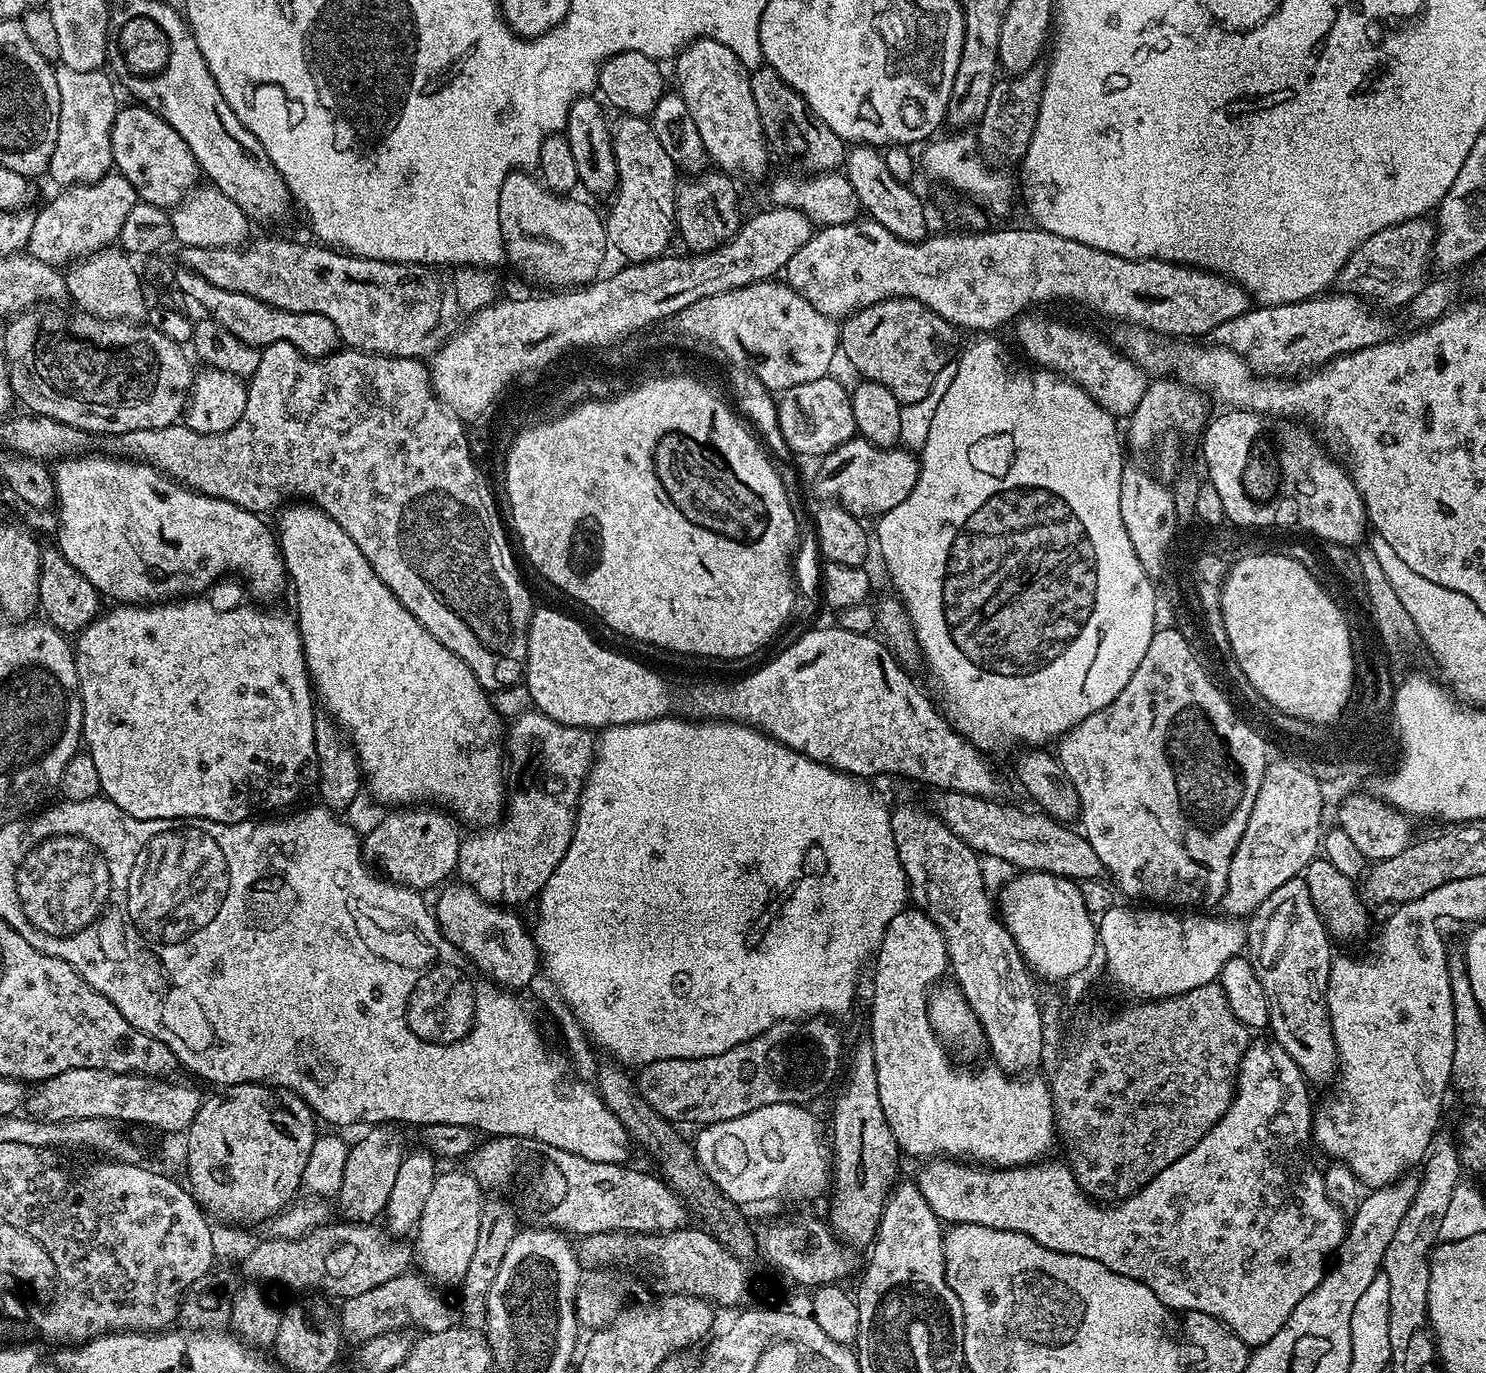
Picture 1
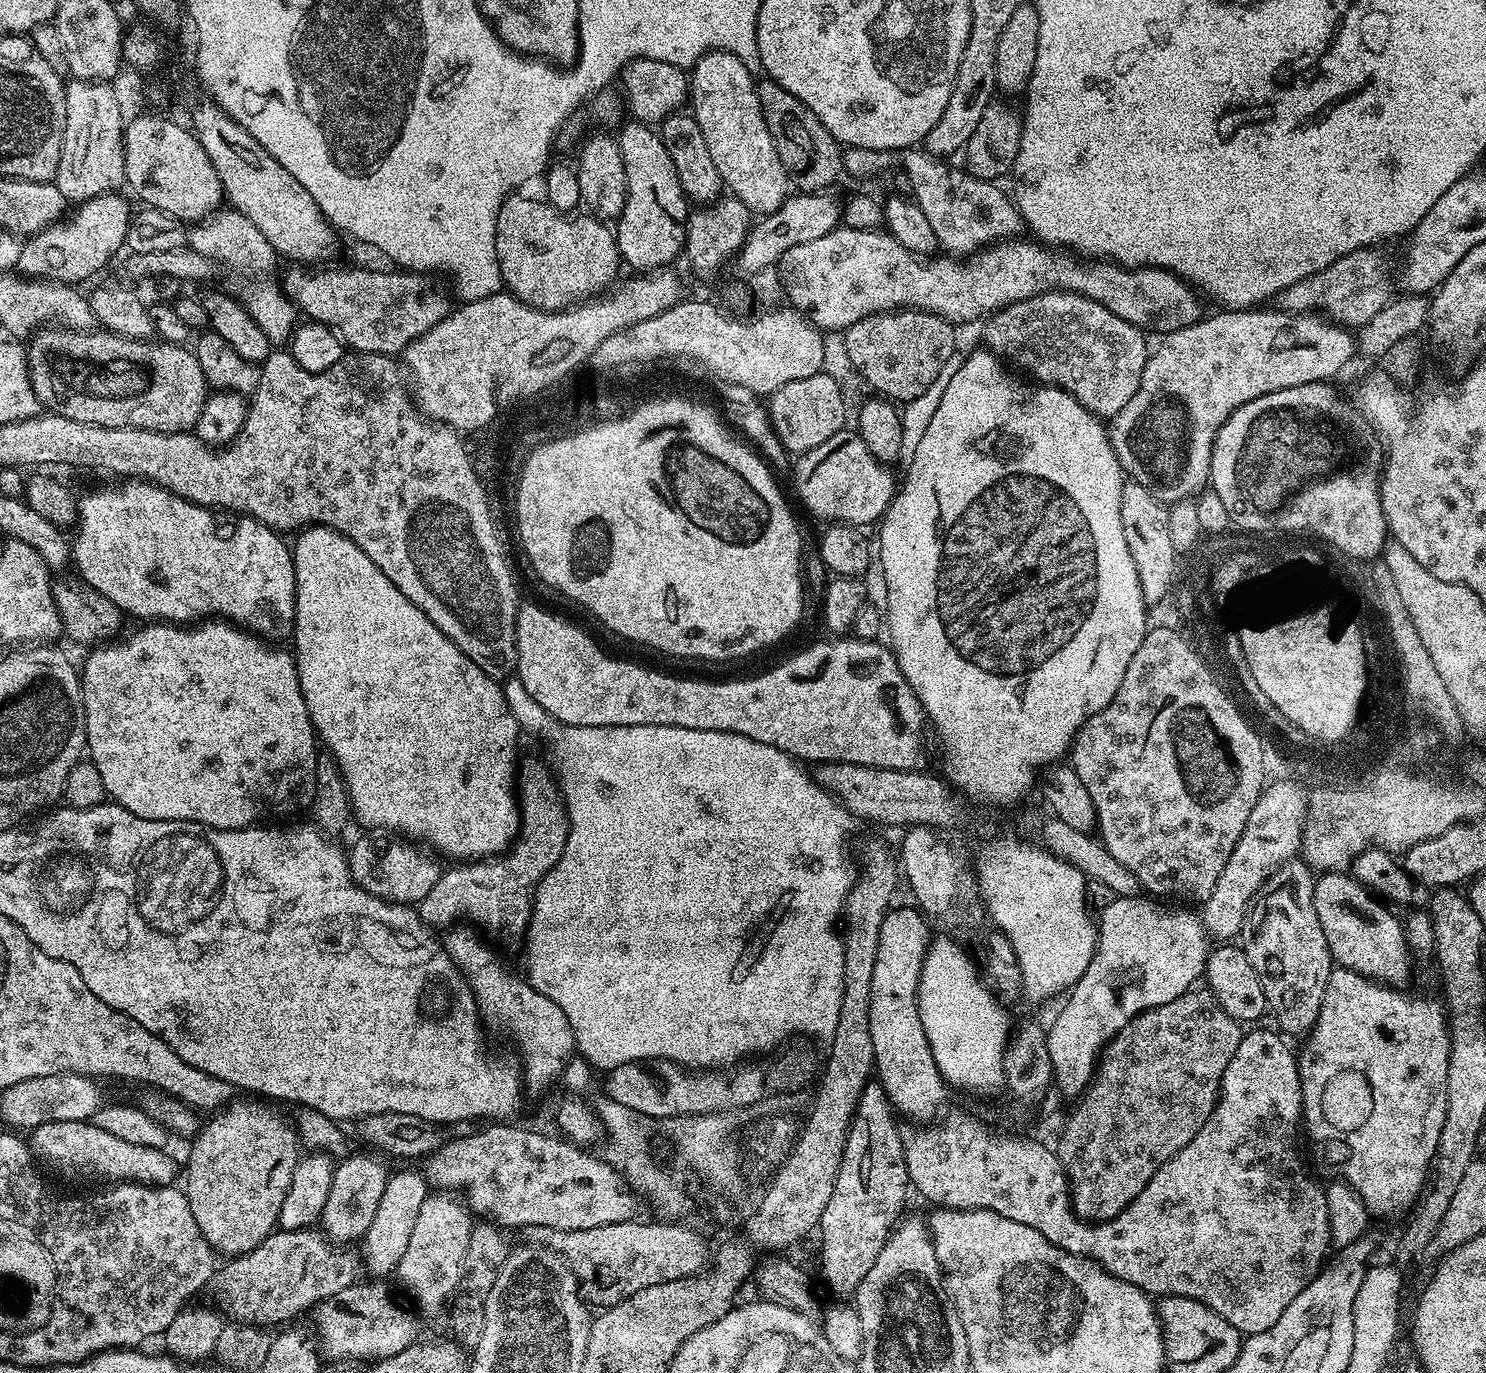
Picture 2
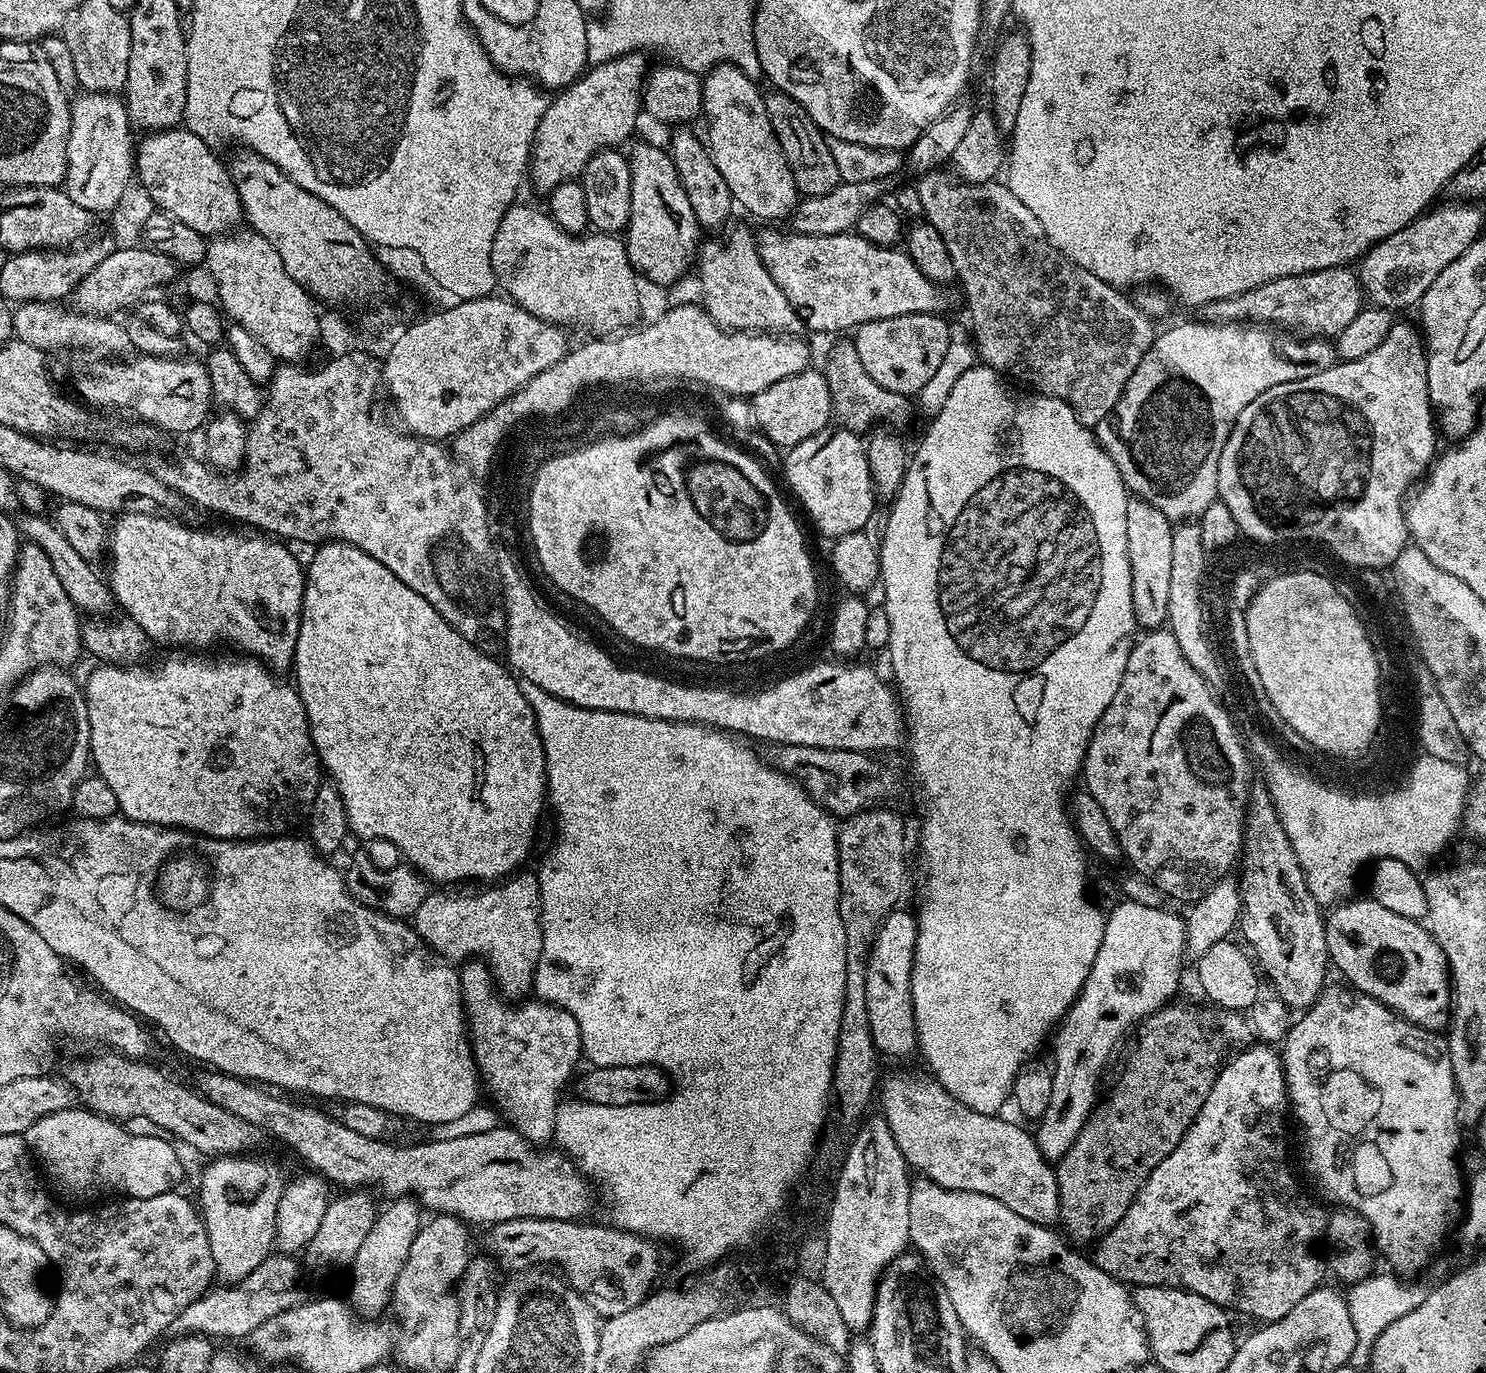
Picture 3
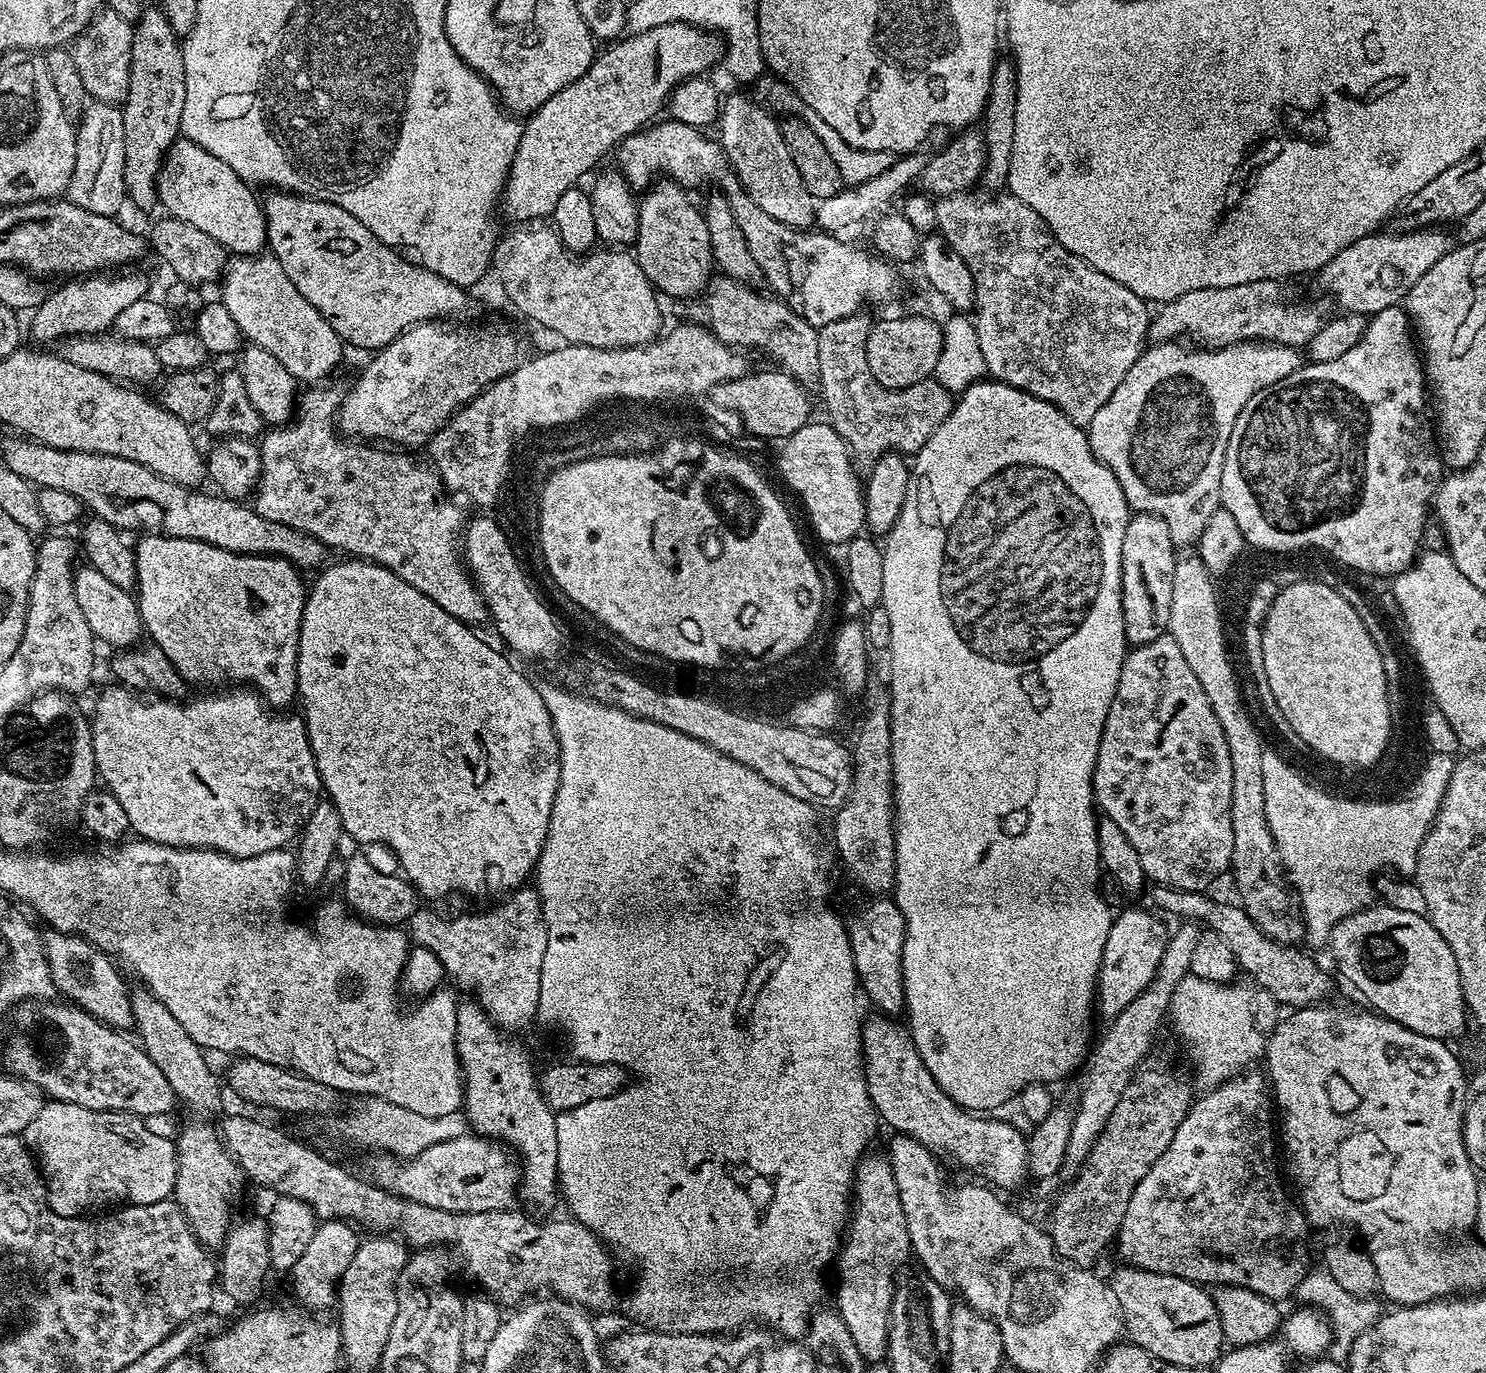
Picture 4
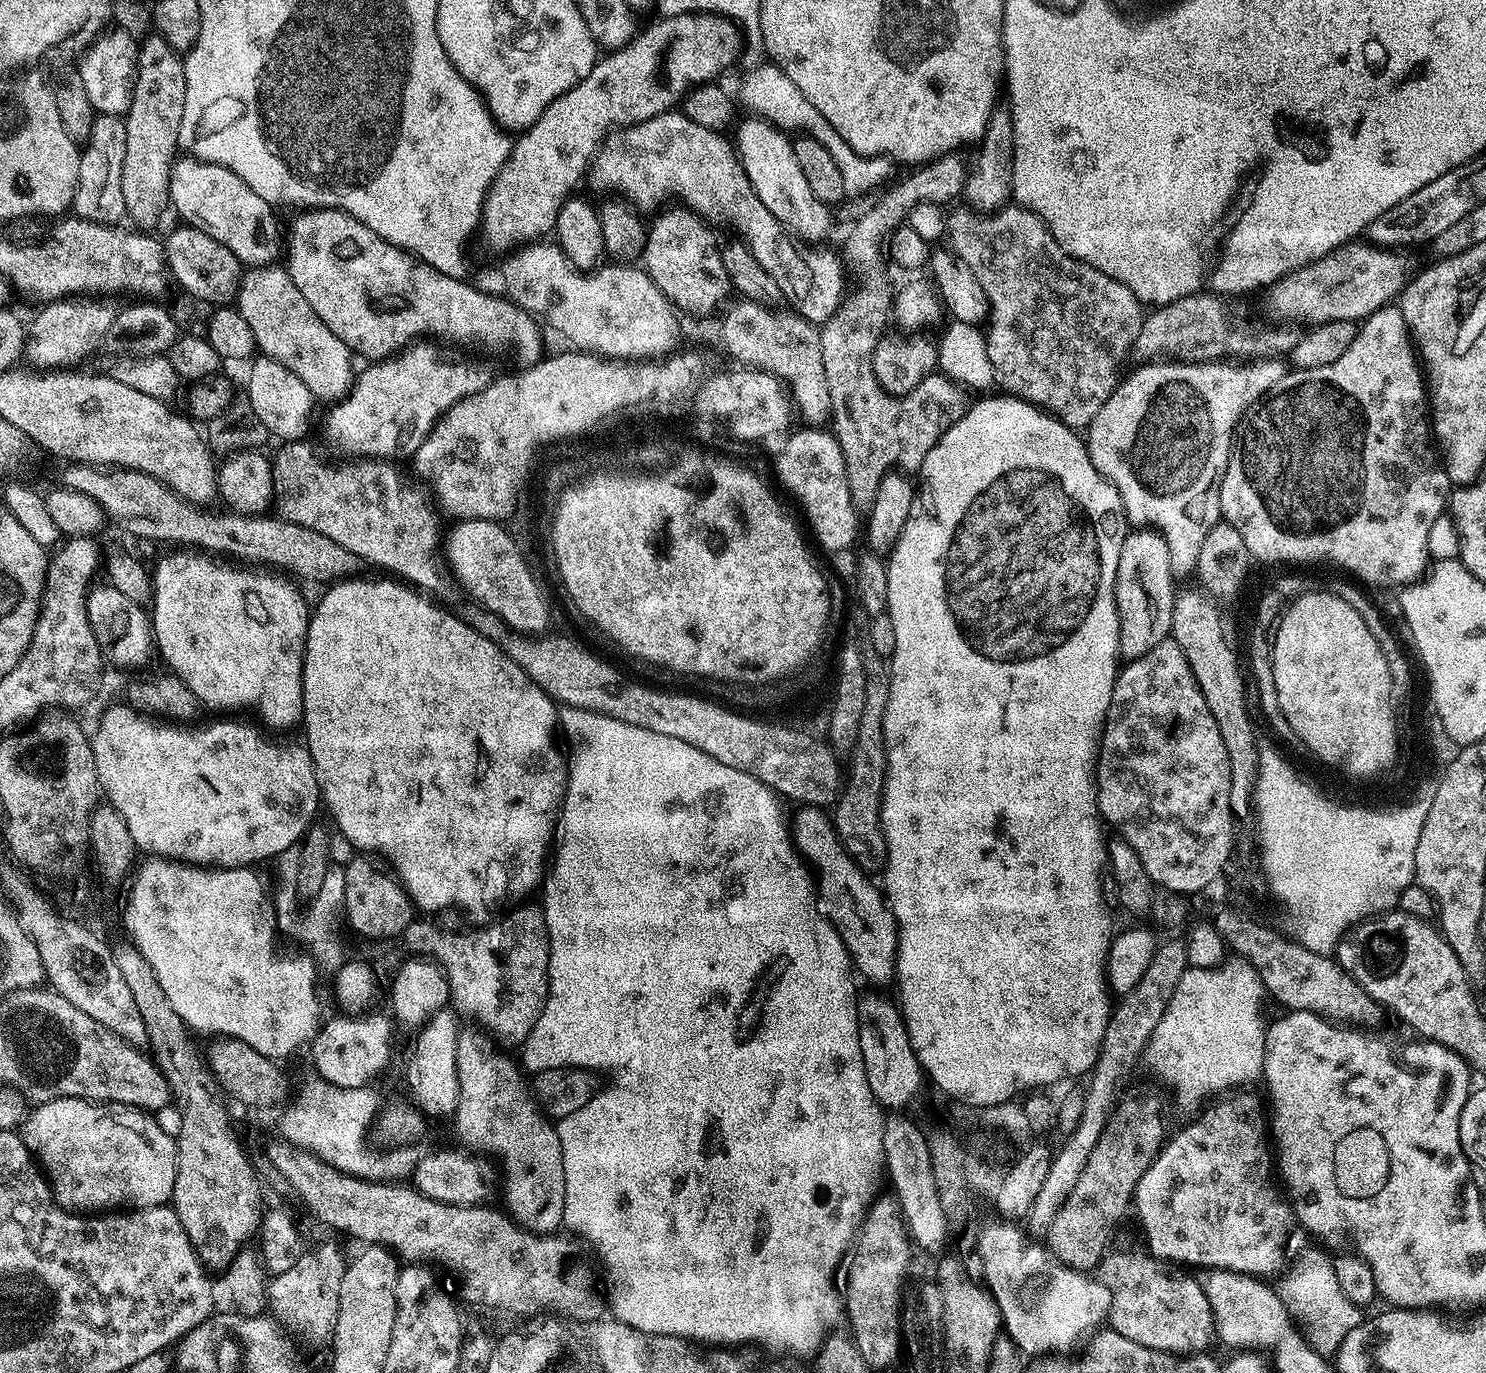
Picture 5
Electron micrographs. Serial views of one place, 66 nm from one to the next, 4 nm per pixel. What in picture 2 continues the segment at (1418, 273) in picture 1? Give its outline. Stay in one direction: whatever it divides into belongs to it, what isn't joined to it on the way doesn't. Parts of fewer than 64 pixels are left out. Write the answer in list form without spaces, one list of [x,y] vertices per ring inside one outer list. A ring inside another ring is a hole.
[[[1380,246],[1359,248],[1338,258],[1338,262],[1326,266],[1326,270],[1318,270],[1318,274],[1294,282],[1294,286],[1280,292],[1279,311],[1323,314],[1334,324],[1350,330],[1360,329],[1394,299],[1394,280],[1393,277],[1392,280],[1388,277],[1388,271],[1391,268],[1393,271],[1394,264],[1388,261],[1388,256],[1382,249]]]

